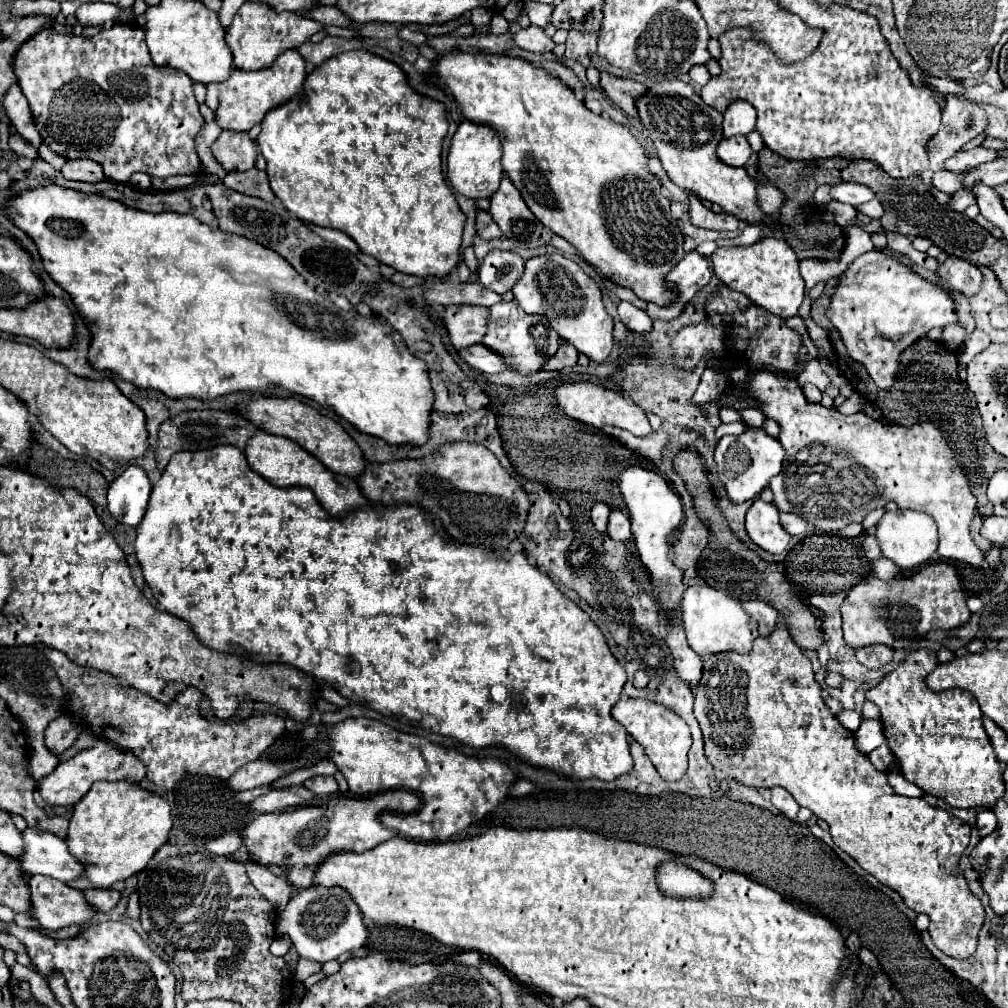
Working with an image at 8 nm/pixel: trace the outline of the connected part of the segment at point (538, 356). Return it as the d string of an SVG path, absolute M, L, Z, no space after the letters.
M516 300L512 302L498 302L494 306L490 306L490 324L488 324L488 332L482 340L482 344L486 344L488 348L492 348L498 354L504 354L512 364L516 364L516 368L524 374L538 370L544 360L548 356L552 356L558 350L558 334L556 330L548 324L548 320L544 316L538 314L526 314L520 304L516 304Z

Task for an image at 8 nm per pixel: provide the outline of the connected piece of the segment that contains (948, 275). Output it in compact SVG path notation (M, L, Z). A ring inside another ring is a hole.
M948 258L946 262L942 262L938 268L938 276L964 296L974 296L976 292L980 292L984 282L980 268L960 258Z

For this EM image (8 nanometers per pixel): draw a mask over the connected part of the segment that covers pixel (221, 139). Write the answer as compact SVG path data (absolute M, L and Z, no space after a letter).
M224 130L212 144L212 154L226 172L250 170L254 168L258 148L256 142L248 136L248 132Z

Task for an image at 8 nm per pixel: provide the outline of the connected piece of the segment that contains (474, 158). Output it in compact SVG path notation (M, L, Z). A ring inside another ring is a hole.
M462 120L458 124L458 130L452 136L450 150L448 150L448 170L446 176L454 190L464 194L466 198L478 200L478 198L490 198L502 180L502 164L500 164L502 148L500 140L496 136L496 130L488 124L474 124L470 120Z

